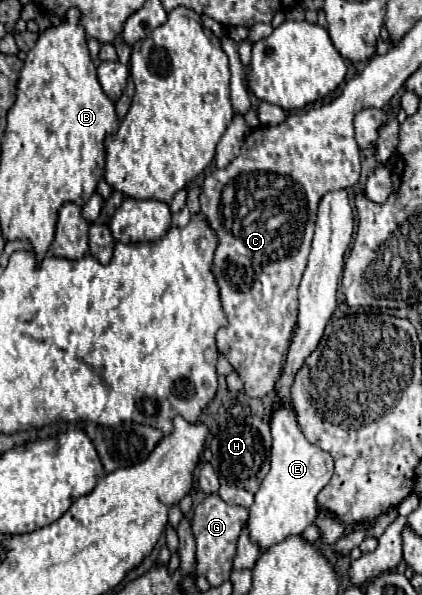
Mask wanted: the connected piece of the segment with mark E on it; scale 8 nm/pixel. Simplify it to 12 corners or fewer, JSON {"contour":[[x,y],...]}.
{"contour":[[288,404],[246,530],[266,550],[302,534],[334,474]]}

